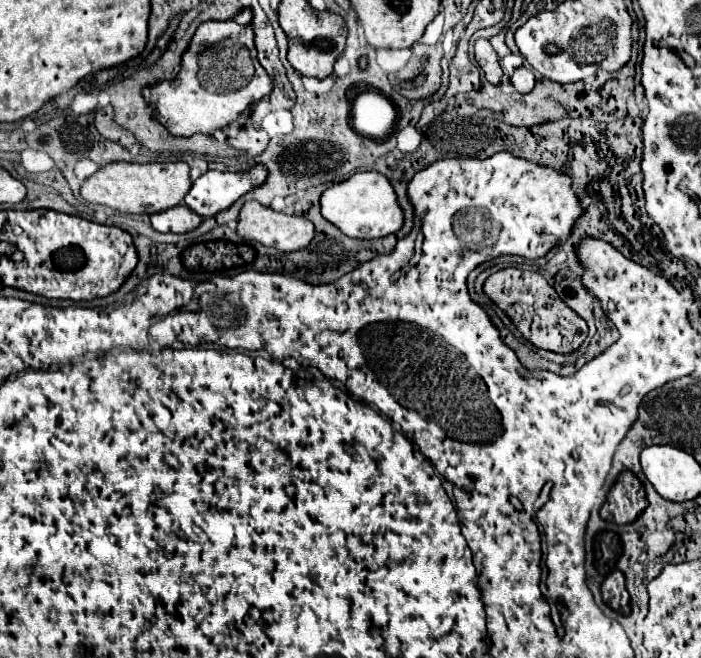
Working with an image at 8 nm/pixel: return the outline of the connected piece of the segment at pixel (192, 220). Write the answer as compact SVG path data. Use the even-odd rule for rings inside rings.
M179 205L169 211L161 211L151 215L153 229L161 233L189 233L201 225L201 217L193 213L191 209L185 209L185 205Z

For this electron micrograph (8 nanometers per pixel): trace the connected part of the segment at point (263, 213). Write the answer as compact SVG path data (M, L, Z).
M247 201L247 203L241 207L237 233L239 233L239 237L243 237L245 241L257 241L257 243L261 243L261 245L265 245L265 247L275 247L275 249L279 249L279 251L301 251L301 249L305 249L305 245L309 245L309 241L313 241L313 237L315 237L313 223L311 223L309 219L273 211L271 207L265 207L265 205L257 203L257 201Z

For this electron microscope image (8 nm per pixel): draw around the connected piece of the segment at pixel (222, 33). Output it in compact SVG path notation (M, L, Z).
M207 21L191 39L189 49L183 55L183 65L173 81L161 81L151 87L151 101L159 113L159 123L167 127L175 137L191 137L195 133L215 133L235 121L247 107L255 105L273 91L273 81L257 61L255 33L251 25L239 25L237 21Z

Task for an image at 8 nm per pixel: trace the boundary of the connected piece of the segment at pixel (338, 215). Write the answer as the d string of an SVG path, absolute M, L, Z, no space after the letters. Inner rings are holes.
M355 173L347 181L329 187L321 195L321 215L339 227L345 235L355 239L377 239L397 233L403 227L403 209L397 203L397 195L389 179L381 173Z

